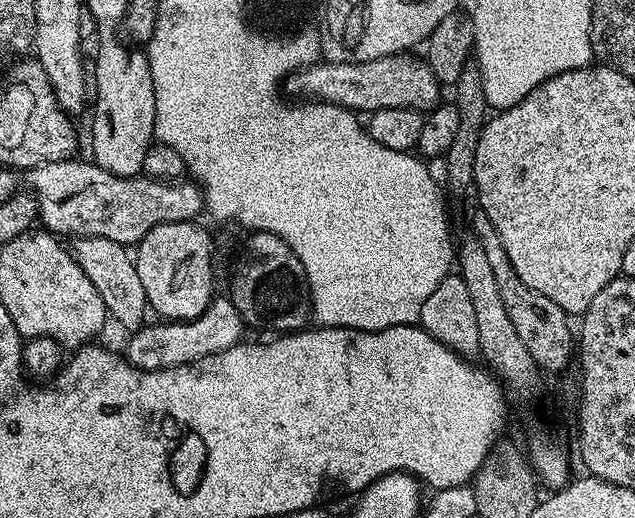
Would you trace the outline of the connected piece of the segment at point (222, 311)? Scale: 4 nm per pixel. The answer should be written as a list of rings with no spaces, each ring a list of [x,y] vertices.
[[[223,296],[223,298],[214,297],[210,305],[205,308],[205,312],[201,312],[201,316],[196,318],[190,320],[159,320],[156,323],[156,326],[144,325],[128,337],[131,339],[127,342],[126,361],[141,370],[164,370],[165,368],[196,362],[205,356],[216,354],[219,351],[224,351],[225,348],[236,345],[242,339],[243,330],[245,331],[243,318],[237,312],[237,308],[231,302],[230,297],[227,296]]]

